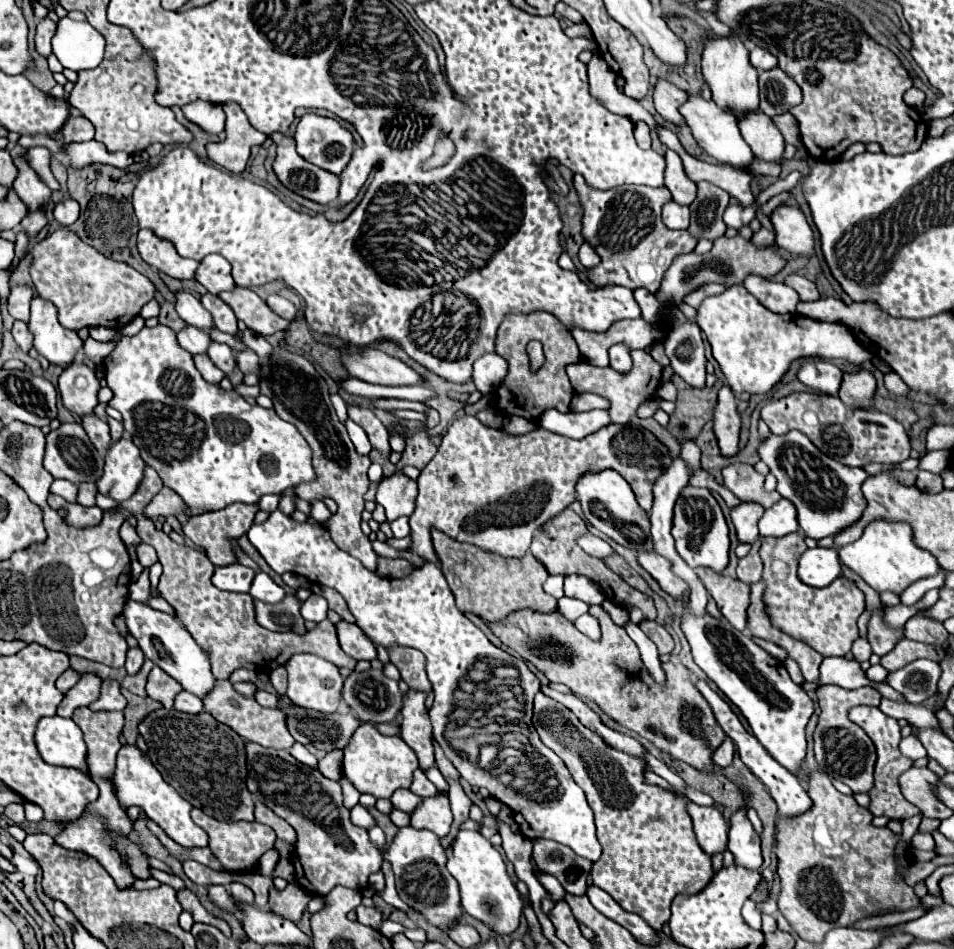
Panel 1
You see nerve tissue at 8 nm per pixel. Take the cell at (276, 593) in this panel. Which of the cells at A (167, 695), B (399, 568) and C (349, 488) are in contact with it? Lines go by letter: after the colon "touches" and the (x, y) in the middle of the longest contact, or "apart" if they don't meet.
A: apart
B: apart
C: apart

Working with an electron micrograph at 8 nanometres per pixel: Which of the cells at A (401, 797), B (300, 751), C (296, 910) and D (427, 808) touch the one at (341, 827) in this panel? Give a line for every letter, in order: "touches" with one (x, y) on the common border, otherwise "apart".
A: apart
B: touches (300, 761)
C: touches (303, 887)
D: apart

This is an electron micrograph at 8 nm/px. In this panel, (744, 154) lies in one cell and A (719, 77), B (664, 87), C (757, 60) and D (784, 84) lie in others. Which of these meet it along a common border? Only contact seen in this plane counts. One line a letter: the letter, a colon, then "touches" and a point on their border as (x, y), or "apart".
A: touches (725, 108)
B: touches (680, 105)
C: apart
D: apart

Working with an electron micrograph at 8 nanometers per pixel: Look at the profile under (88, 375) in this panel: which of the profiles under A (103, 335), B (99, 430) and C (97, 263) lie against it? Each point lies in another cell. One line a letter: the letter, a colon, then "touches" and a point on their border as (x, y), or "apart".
A: apart
B: touches (85, 414)
C: apart

